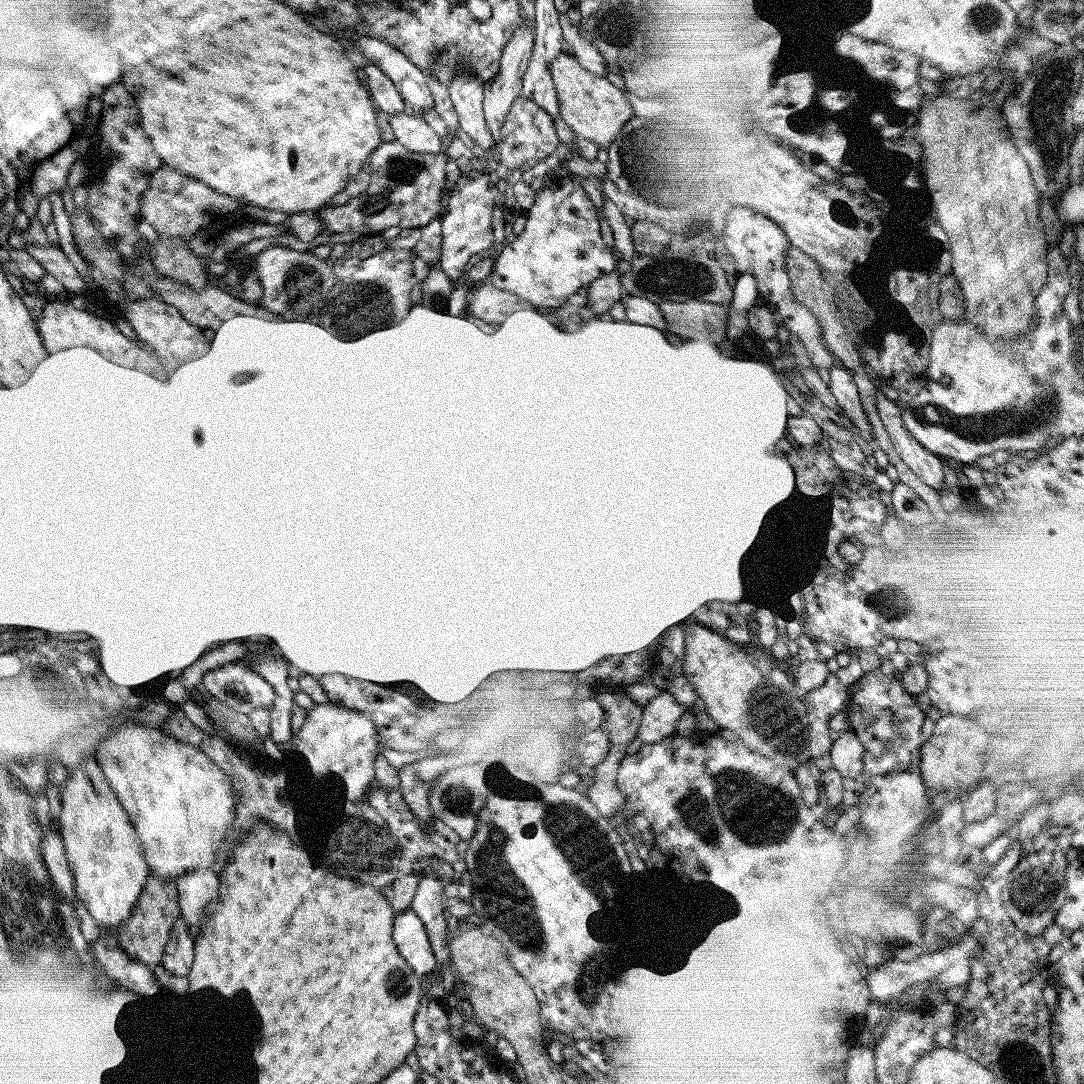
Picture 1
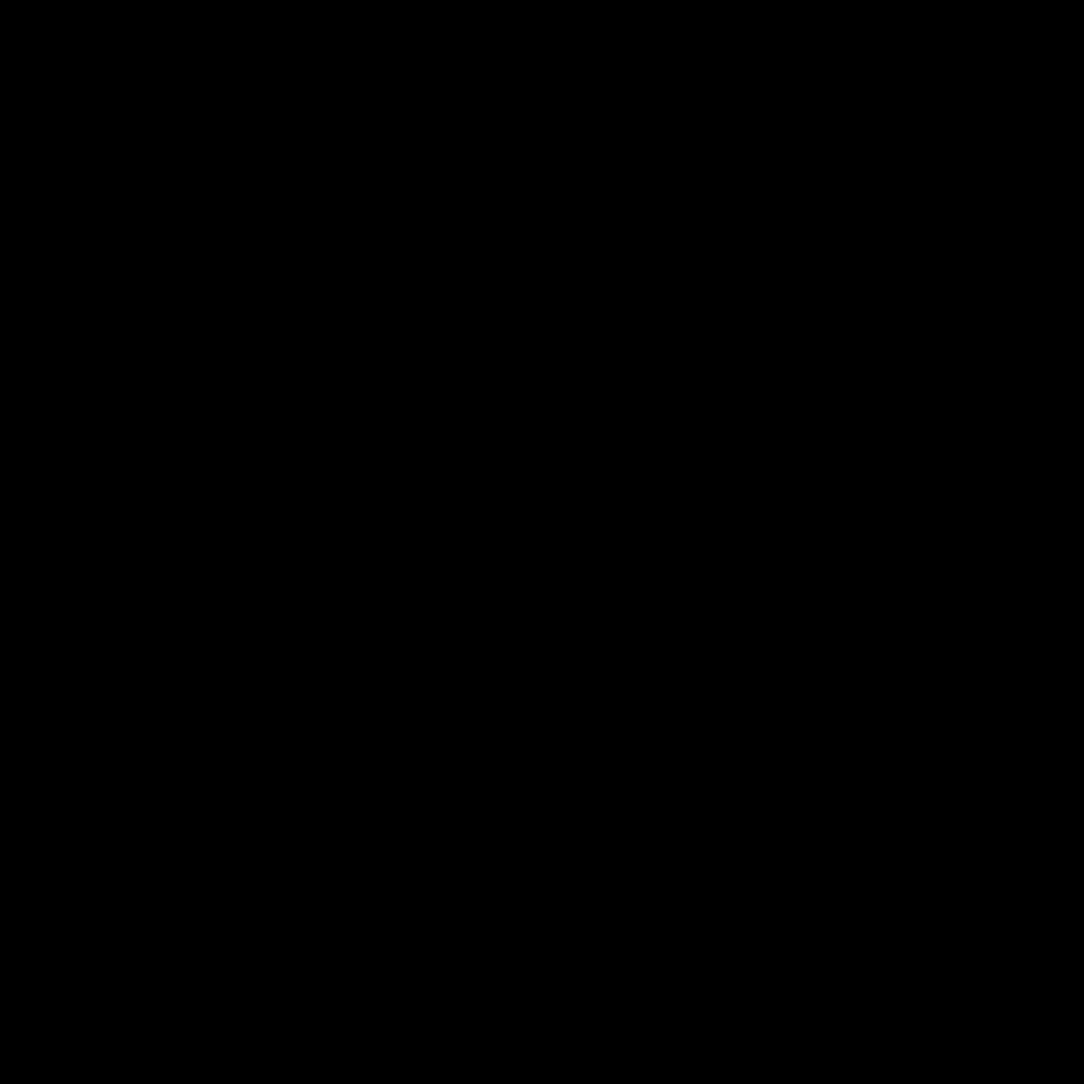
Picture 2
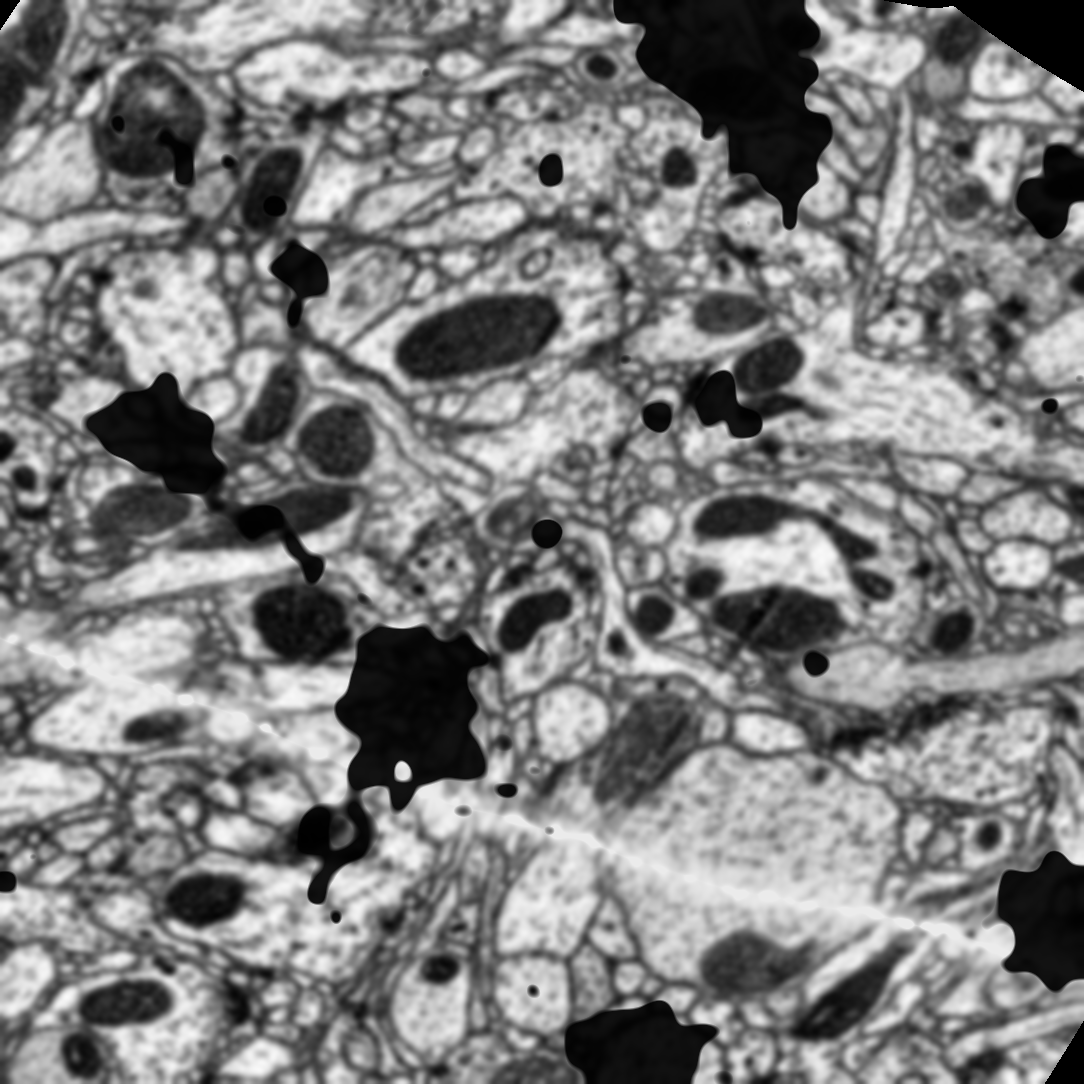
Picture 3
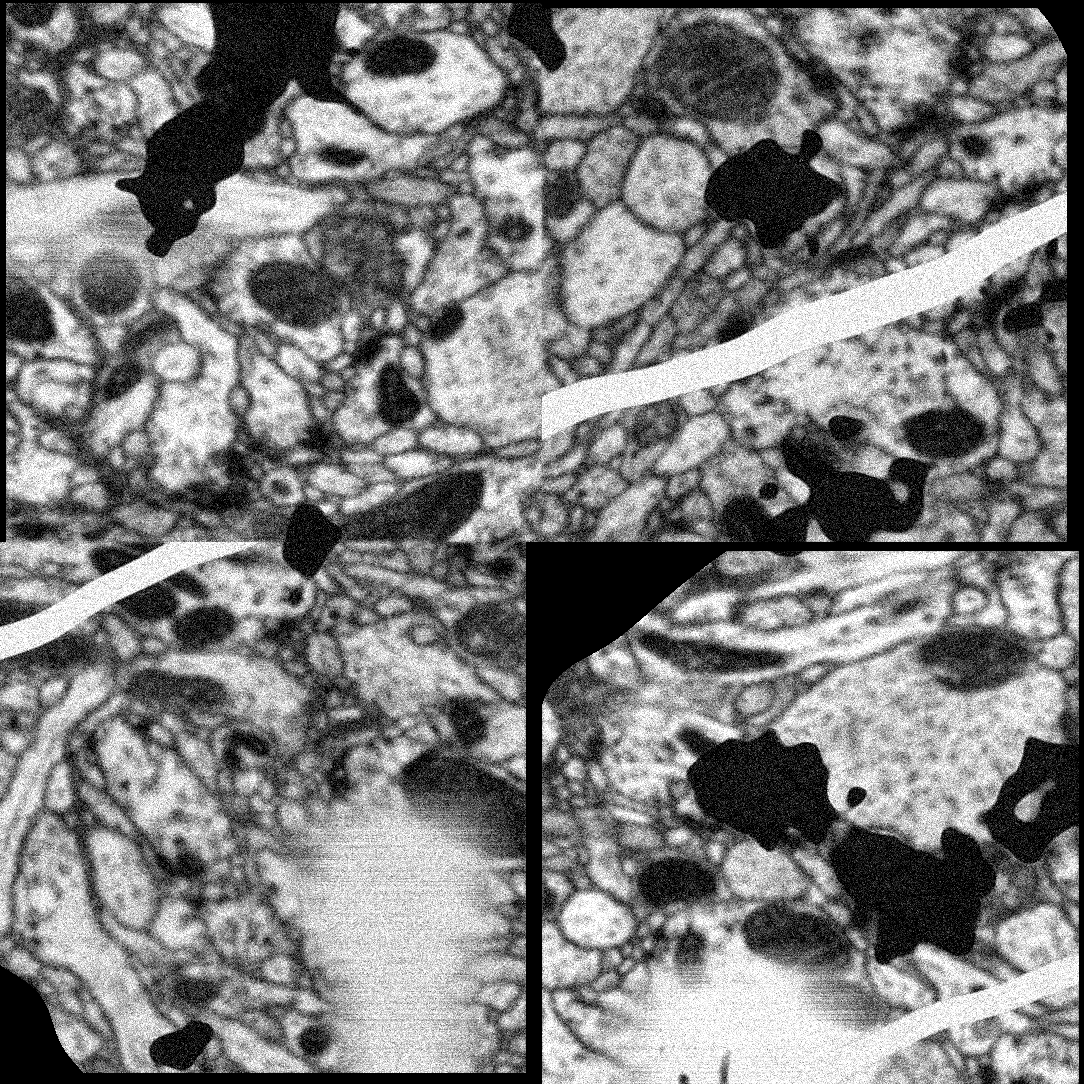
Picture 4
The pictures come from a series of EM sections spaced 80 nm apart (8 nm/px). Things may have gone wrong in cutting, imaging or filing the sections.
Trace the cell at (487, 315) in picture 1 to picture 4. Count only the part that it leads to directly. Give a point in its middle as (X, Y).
(177, 362)

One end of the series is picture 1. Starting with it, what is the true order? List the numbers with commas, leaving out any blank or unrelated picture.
1, 3, 4

